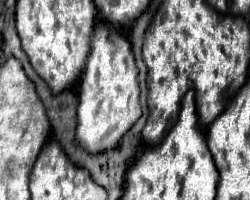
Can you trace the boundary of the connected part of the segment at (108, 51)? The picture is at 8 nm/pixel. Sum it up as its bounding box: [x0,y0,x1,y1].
[76,22,140,154]

